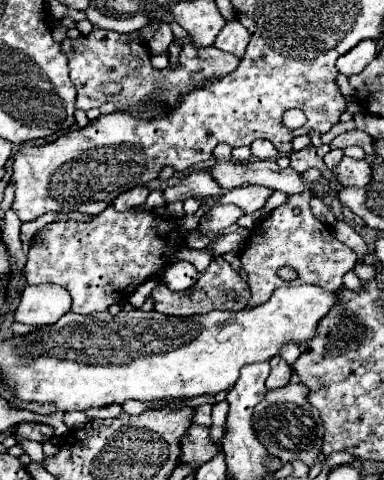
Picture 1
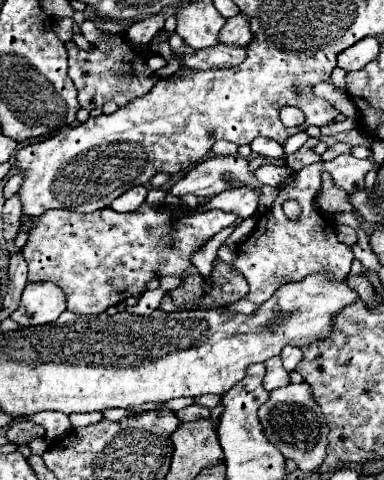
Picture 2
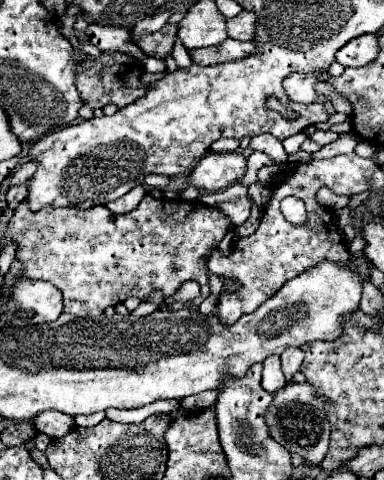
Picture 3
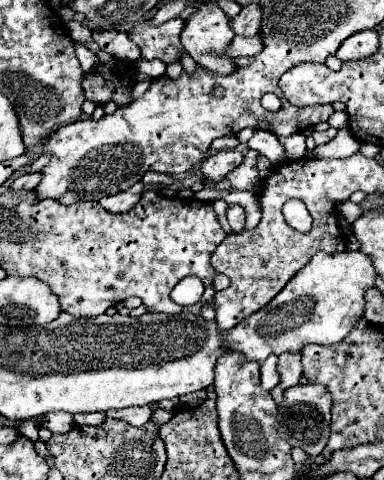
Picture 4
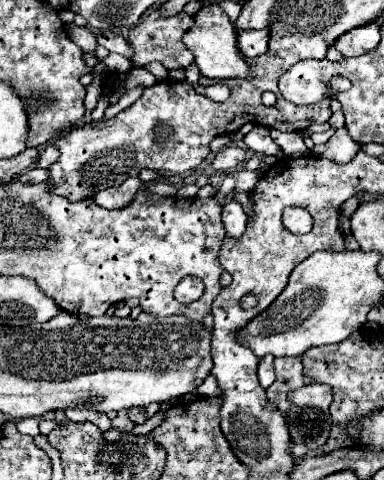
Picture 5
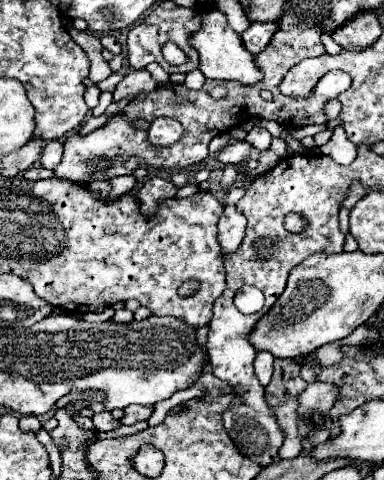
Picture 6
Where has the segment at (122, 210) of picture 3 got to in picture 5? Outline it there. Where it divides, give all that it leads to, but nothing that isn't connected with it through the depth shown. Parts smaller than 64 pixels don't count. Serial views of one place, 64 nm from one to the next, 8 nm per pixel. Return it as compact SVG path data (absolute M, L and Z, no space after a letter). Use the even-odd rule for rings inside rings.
M128 178L124 184L120 184L116 188L108 188L104 192L98 192L94 196L94 202L102 208L108 208L108 210L126 208L134 200L134 194L138 192L140 186L142 186L140 178Z

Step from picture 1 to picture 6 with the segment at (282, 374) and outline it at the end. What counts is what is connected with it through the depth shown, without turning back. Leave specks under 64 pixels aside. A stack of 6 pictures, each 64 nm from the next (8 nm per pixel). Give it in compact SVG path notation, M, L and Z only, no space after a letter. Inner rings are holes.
M258 352L256 354L254 370L256 370L256 376L258 376L262 386L268 386L270 378L272 378L272 360L274 360L274 356L270 356L268 352Z

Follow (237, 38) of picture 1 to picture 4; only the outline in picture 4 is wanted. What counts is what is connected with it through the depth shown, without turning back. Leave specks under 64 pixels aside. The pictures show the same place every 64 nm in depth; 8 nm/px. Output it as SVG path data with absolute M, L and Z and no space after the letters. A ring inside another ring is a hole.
M248 4L242 12L230 20L230 28L238 36L256 36L260 32L260 8L256 4Z

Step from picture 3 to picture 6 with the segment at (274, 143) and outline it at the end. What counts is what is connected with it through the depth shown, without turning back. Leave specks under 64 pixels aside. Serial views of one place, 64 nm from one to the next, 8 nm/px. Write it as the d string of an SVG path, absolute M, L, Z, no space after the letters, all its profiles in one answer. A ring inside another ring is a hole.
M254 126L248 134L246 134L246 138L244 138L248 144L252 144L256 150L268 150L270 148L270 144L272 144L272 136L268 134L268 130L264 130L264 128L260 128L260 126Z

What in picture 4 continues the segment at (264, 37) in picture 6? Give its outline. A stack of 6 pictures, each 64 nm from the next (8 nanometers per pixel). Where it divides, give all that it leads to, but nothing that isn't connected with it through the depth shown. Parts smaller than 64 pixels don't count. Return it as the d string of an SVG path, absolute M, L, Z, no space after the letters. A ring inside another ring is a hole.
M234 36L226 54L232 56L232 58L238 58L238 56L256 56L260 50L264 48L262 44L262 36L252 36L252 38L244 38L244 36Z

